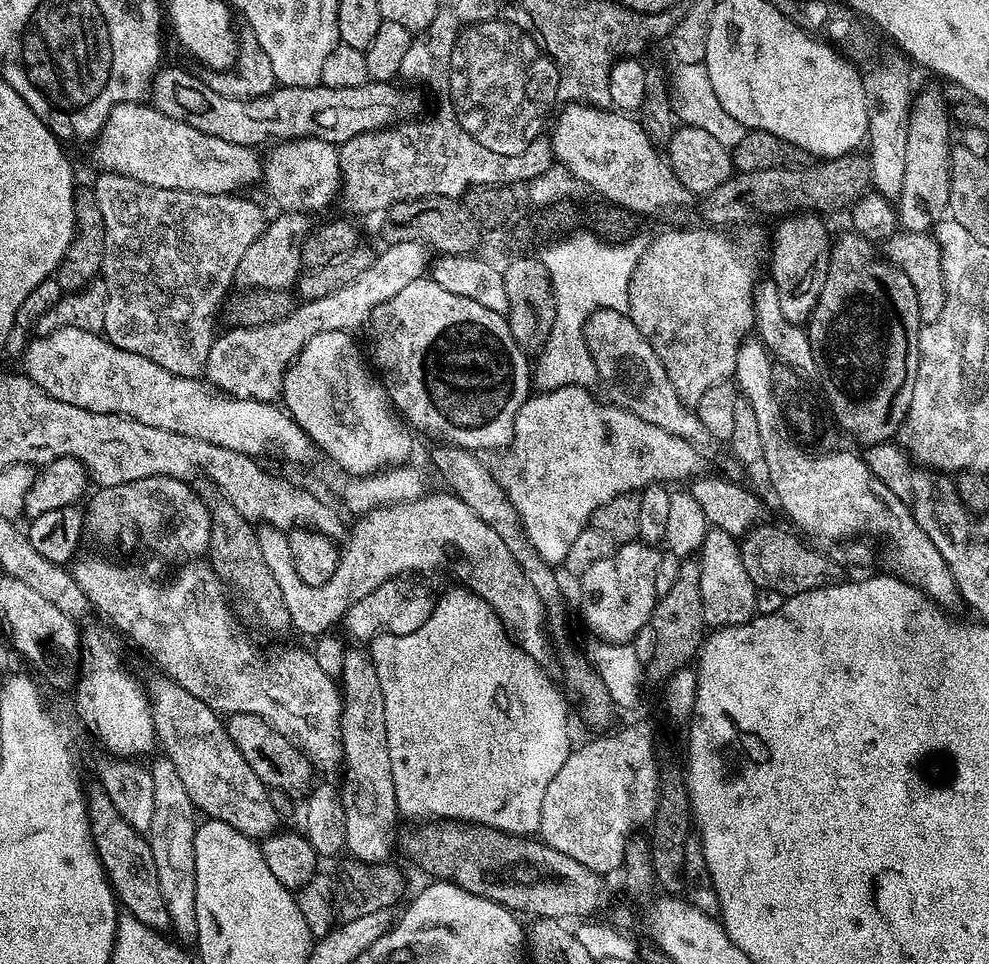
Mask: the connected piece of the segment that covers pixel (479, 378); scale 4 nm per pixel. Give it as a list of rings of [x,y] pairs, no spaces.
[[[421,278],[410,282],[410,286],[403,288],[399,294],[394,294],[394,298],[390,298],[390,302],[382,302],[382,306],[374,306],[374,310],[366,321],[367,328],[368,348],[366,344],[366,352],[370,357],[371,367],[374,369],[380,383],[383,384],[388,392],[388,396],[391,398],[392,405],[395,406],[396,411],[417,433],[419,433],[418,431],[429,432],[430,435],[437,436],[437,441],[445,444],[455,444],[457,448],[471,448],[473,450],[496,448],[499,444],[507,445],[511,441],[512,427],[516,421],[516,415],[530,395],[530,389],[534,384],[534,376],[530,371],[529,357],[518,346],[514,334],[510,334],[510,326],[503,315],[495,313],[494,310],[488,310],[485,306],[480,306],[478,303],[470,301],[469,298],[450,294],[445,287],[439,286],[438,282],[431,278]]]

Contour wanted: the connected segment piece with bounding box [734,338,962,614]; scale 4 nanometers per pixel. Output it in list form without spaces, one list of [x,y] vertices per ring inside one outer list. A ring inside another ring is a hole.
[[[745,338],[740,341],[734,383],[750,410],[754,410],[758,435],[762,438],[762,468],[768,471],[768,480],[772,483],[772,492],[781,510],[806,535],[817,536],[820,540],[844,542],[856,538],[859,532],[869,532],[872,536],[880,532],[896,545],[892,550],[891,571],[907,584],[926,593],[945,612],[955,613],[955,608],[961,607],[962,601],[949,568],[945,566],[945,560],[902,502],[898,502],[892,494],[876,495],[875,479],[868,471],[868,464],[863,457],[858,454],[855,456],[852,452],[828,452],[825,456],[811,456],[808,453],[811,451],[794,443],[781,417],[777,415],[782,404],[778,392],[772,389],[772,367],[774,361],[759,339]]]

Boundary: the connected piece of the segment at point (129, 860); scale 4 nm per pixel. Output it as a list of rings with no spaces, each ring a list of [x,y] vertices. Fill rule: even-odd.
[[[89,783],[86,788],[86,799],[88,825],[96,847],[96,859],[107,872],[111,873],[111,885],[119,907],[127,915],[138,918],[141,926],[164,930],[170,923],[165,899],[162,898],[161,883],[158,882],[158,869],[155,865],[154,854],[151,853],[151,846],[147,839],[136,829],[131,828],[118,814],[103,784]]]

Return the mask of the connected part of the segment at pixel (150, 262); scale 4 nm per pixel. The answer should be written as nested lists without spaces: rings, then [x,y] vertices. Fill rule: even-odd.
[[[101,171],[94,186],[98,209],[105,222],[105,252],[102,279],[106,282],[106,318],[102,335],[114,346],[130,354],[142,354],[158,362],[175,376],[199,377],[214,339],[212,315],[217,315],[229,295],[229,282],[235,281],[242,254],[264,233],[266,215],[244,194],[223,197],[166,190],[146,186],[117,172]]]

